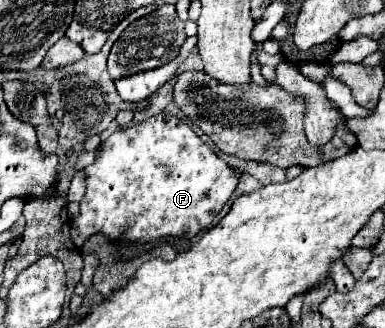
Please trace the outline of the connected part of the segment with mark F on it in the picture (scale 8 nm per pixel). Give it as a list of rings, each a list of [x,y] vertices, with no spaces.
[[[154,114],[110,134],[84,174],[86,194],[80,216],[70,226],[78,248],[92,234],[104,234],[112,242],[140,244],[166,236],[192,238],[212,224],[240,180],[240,174],[188,122],[172,114]]]

